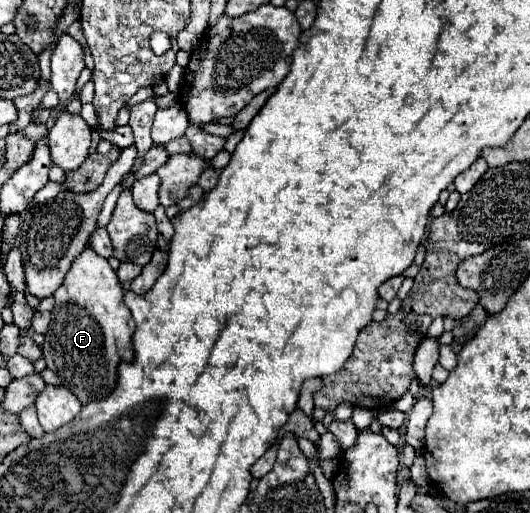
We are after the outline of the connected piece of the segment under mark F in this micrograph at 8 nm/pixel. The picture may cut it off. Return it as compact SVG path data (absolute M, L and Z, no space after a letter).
M86 246L74 260L62 286L54 292L56 306L52 308L50 328L44 334L42 356L48 368L60 378L60 384L70 386L80 402L110 394L116 384L118 362L132 360L130 338L134 334L134 320L122 302L122 294L124 290L116 272L92 246Z

